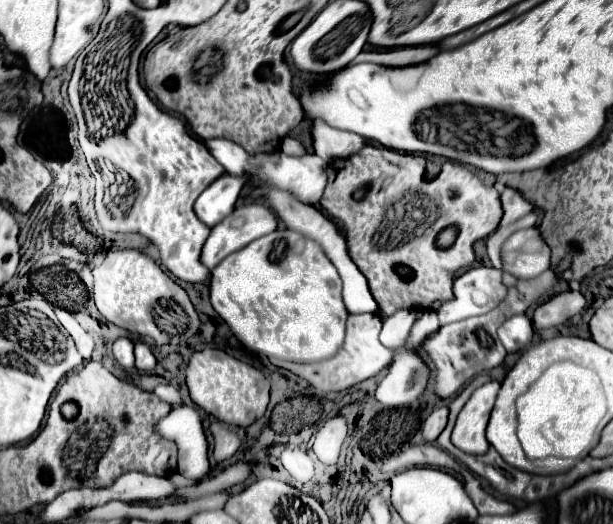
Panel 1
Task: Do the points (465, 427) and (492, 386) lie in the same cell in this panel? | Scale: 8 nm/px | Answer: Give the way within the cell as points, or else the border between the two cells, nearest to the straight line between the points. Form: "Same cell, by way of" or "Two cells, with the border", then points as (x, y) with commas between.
Same cell, by way of (472, 419), (480, 404)

